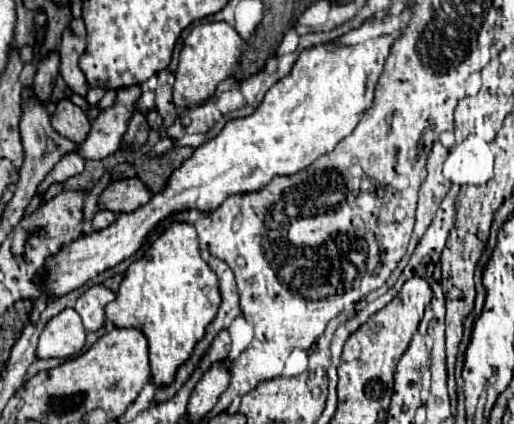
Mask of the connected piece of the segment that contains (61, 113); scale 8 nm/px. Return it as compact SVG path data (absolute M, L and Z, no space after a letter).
M63 98L57 102L57 110L51 116L51 126L65 138L73 142L83 142L87 138L87 132L91 128L85 112L75 106L69 98Z

